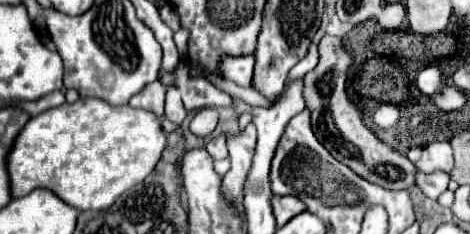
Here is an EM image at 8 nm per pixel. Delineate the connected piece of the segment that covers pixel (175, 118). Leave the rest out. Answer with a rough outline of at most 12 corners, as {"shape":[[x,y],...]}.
{"shape":[[168,87],[166,113],[178,127],[186,119],[186,109],[176,87]]}

